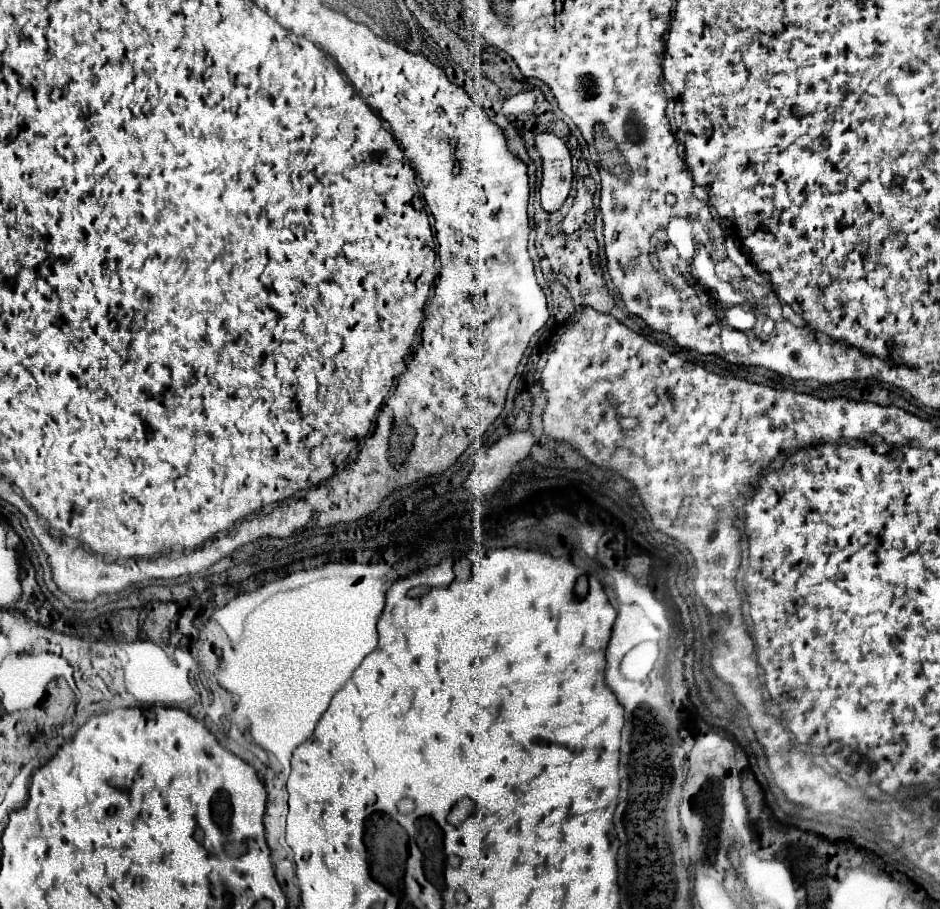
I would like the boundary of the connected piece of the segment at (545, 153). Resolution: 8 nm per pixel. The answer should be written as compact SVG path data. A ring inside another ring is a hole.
M538 133L534 139L536 149L542 157L542 207L552 213L562 207L572 185L572 159L564 139L552 133Z

